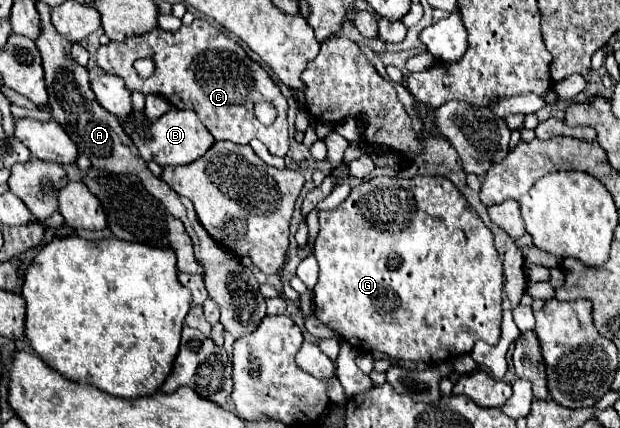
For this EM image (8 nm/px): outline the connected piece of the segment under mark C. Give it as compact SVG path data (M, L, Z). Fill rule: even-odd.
M194 19L192 25L180 27L176 33L156 29L144 35L136 35L124 41L110 41L96 51L96 65L106 73L114 73L124 79L130 91L142 91L144 95L156 93L166 97L176 109L192 109L200 121L218 141L234 141L248 145L252 139L260 139L272 155L284 157L290 145L286 123L286 99L270 75L248 57L240 43L220 33L204 19ZM138 57L150 57L156 61L156 73L150 79L138 79L132 63ZM258 101L270 101L276 109L276 121L262 125L254 115Z

